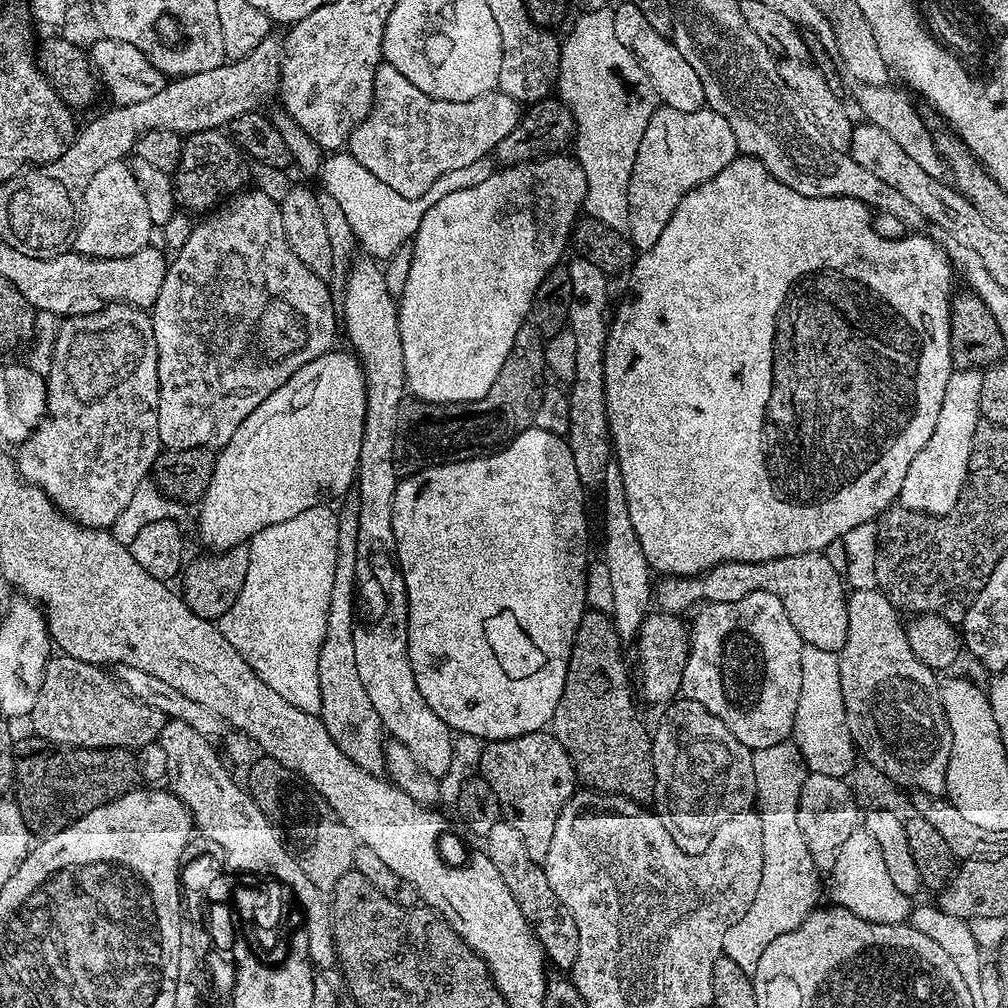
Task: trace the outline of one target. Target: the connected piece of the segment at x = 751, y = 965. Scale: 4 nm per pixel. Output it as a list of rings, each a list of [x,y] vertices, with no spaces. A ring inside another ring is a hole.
[[[792,742],[758,748],[753,751],[752,765],[762,822],[762,882],[750,910],[746,910],[740,921],[726,930],[723,951],[723,955],[738,962],[738,966],[742,966],[742,970],[749,974],[758,966],[762,950],[766,950],[766,946],[770,946],[774,938],[797,928],[814,911],[818,904],[816,899],[822,896],[822,873],[814,866],[814,858],[810,858],[810,850],[806,850],[806,841],[802,839],[802,830],[798,830],[798,794],[802,794],[802,782],[806,775],[805,763],[799,750]]]

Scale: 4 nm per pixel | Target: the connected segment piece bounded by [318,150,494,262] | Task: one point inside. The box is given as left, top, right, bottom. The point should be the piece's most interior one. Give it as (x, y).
(382, 222)

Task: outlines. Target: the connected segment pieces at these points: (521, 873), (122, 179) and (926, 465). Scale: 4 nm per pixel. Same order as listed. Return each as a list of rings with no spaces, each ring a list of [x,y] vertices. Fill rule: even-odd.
[[[501,818],[496,825],[491,827],[488,836],[483,837],[483,851],[494,862],[498,874],[502,874],[502,882],[510,886],[510,894],[514,894],[514,902],[518,902],[518,910],[526,918],[536,935],[536,941],[545,954],[547,963],[556,968],[571,970],[578,958],[578,926],[574,926],[574,918],[562,906],[558,894],[550,890],[550,882],[546,882],[546,874],[543,867],[536,864],[526,850],[518,830],[507,824]]]
[[[115,160],[102,166],[92,178],[90,186],[84,191],[82,215],[78,220],[78,227],[74,237],[75,251],[82,256],[91,256],[94,260],[106,258],[126,258],[138,250],[149,247],[154,225],[150,218],[150,210],[146,210],[146,198],[138,186],[131,169],[127,163]]]
[[[956,368],[946,382],[946,394],[942,394],[942,410],[938,410],[938,423],[930,442],[918,450],[910,470],[906,470],[906,482],[902,482],[899,503],[911,512],[923,512],[926,516],[944,516],[958,502],[964,482],[970,475],[970,446],[974,442],[974,426],[980,423],[980,399],[982,398],[983,371],[978,368]]]

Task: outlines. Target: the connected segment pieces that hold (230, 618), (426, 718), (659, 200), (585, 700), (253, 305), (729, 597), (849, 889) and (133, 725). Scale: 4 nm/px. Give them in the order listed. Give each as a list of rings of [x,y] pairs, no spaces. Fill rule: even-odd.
[[[319,504],[286,522],[266,526],[247,541],[250,550],[250,566],[246,570],[246,582],[234,602],[234,606],[218,621],[220,632],[234,646],[238,654],[254,669],[256,676],[270,686],[290,706],[316,714],[320,710],[318,690],[318,654],[326,634],[326,614],[330,606],[330,594],[334,590],[334,566],[338,550],[338,518],[328,504]]]
[[[381,554],[371,557],[372,575],[382,586],[386,597],[386,607],[383,609],[384,617],[377,622],[373,628],[357,627],[352,633],[354,638],[354,662],[358,662],[358,678],[362,686],[366,689],[366,694],[370,702],[374,705],[374,710],[378,710],[383,731],[391,739],[397,740],[414,758],[414,762],[420,767],[421,772],[433,778],[441,778],[452,768],[452,739],[454,733],[447,724],[444,724],[430,706],[418,694],[418,684],[414,682],[414,672],[408,661],[408,595],[404,593],[404,579],[400,573],[399,567],[391,559],[388,560]]]
[[[657,106],[654,114],[646,122],[646,130],[642,134],[642,142],[638,142],[638,154],[634,158],[632,173],[628,179],[628,227],[626,235],[632,242],[632,247],[643,250],[658,242],[662,230],[666,230],[666,222],[674,214],[678,202],[686,198],[690,190],[694,190],[702,182],[714,178],[718,170],[726,170],[731,160],[738,155],[734,132],[722,114],[710,107],[702,107],[693,112],[674,110]]]
[[[585,611],[576,630],[572,643],[572,653],[568,659],[566,682],[562,698],[552,715],[550,731],[562,742],[566,754],[576,768],[576,775],[585,785],[598,792],[611,792],[614,796],[627,796],[637,802],[648,802],[656,791],[656,775],[652,761],[653,737],[644,729],[642,721],[636,717],[632,705],[632,692],[628,689],[628,668],[624,665],[622,641],[611,619],[605,613]]]
[[[240,190],[235,193],[236,196],[221,212],[212,210],[203,217],[204,221],[189,234],[184,240],[184,245],[176,252],[176,257],[171,257],[168,269],[166,270],[166,278],[162,282],[162,290],[158,290],[158,298],[152,303],[150,315],[152,318],[152,329],[154,330],[154,342],[156,343],[156,353],[158,354],[158,382],[160,383],[160,397],[158,398],[158,434],[160,435],[160,443],[165,449],[181,452],[182,450],[190,450],[191,448],[210,448],[219,450],[223,448],[226,442],[230,442],[230,438],[234,434],[234,430],[238,430],[238,426],[242,426],[242,422],[254,411],[259,404],[265,400],[270,394],[274,394],[274,390],[278,390],[278,386],[282,386],[282,382],[289,380],[299,368],[306,366],[306,362],[314,362],[314,358],[318,358],[322,354],[326,354],[333,347],[332,339],[335,338],[336,332],[338,336],[338,308],[332,305],[332,296],[328,293],[328,288],[321,277],[316,276],[309,268],[302,266],[302,262],[298,262],[298,254],[294,254],[294,250],[290,250],[290,242],[286,242],[286,234],[282,230],[282,216],[280,214],[280,205],[272,201],[266,194],[257,190],[244,192]]]
[[[807,552],[767,562],[726,562],[714,566],[709,572],[703,572],[700,576],[664,578],[655,585],[654,604],[661,612],[684,614],[687,608],[695,609],[701,601],[710,604],[738,602],[738,598],[746,598],[746,594],[751,592],[769,592],[778,598],[778,602],[782,602],[783,608],[786,609],[786,618],[790,618],[794,630],[798,630],[805,644],[818,646],[818,650],[830,650],[839,654],[844,649],[848,633],[848,597],[841,569],[837,565],[835,568],[826,557],[824,552]]]
[[[863,830],[852,832],[846,842],[842,843],[838,852],[838,862],[834,862],[831,872],[826,876],[826,896],[829,896],[831,903],[838,908],[850,910],[858,918],[869,920],[875,924],[902,924],[909,919],[914,907],[913,901],[890,879],[886,874],[886,862],[882,862],[882,850],[878,850],[878,842],[870,838],[870,834]]]
[[[56,654],[49,659],[46,670],[44,671],[44,677],[42,678],[42,686],[38,690],[38,702],[34,702],[34,710],[30,713],[30,721],[32,720],[32,728],[41,736],[44,740],[49,740],[49,745],[63,746],[66,748],[127,748],[129,750],[141,750],[148,743],[159,741],[160,732],[163,730],[166,718],[162,714],[162,710],[154,710],[154,706],[146,706],[146,702],[136,700],[132,696],[128,695],[127,691],[121,690],[118,687],[117,681],[113,679],[111,675],[108,676],[103,667],[99,664],[89,664],[87,666],[81,666],[78,658],[70,658],[63,654]]]

